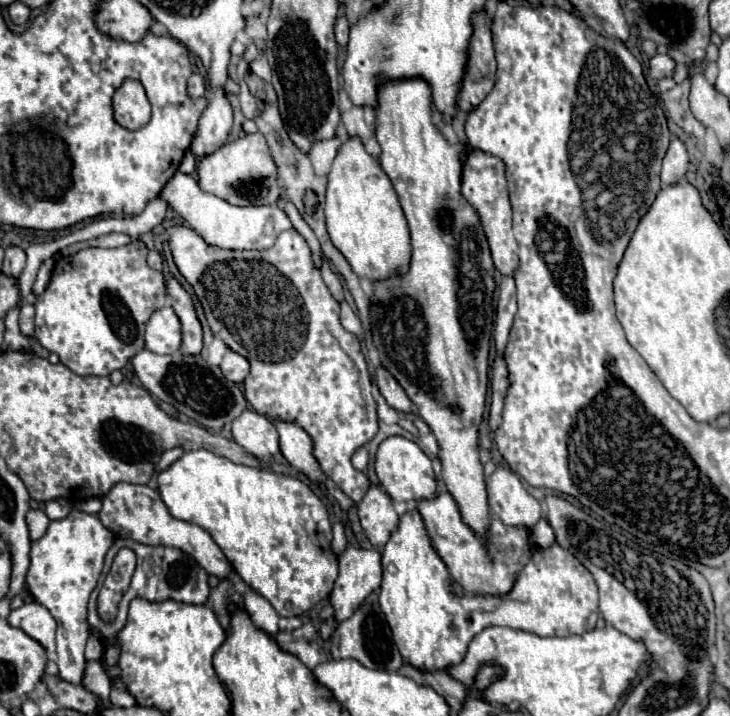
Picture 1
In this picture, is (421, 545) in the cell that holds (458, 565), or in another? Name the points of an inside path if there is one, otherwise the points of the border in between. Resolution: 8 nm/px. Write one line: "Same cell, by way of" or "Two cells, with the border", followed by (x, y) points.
Two cells, with the border (416, 509), (423, 517), (428, 535), (431, 537), (433, 546), (439, 553), (441, 560), (447, 565), (453, 583)

